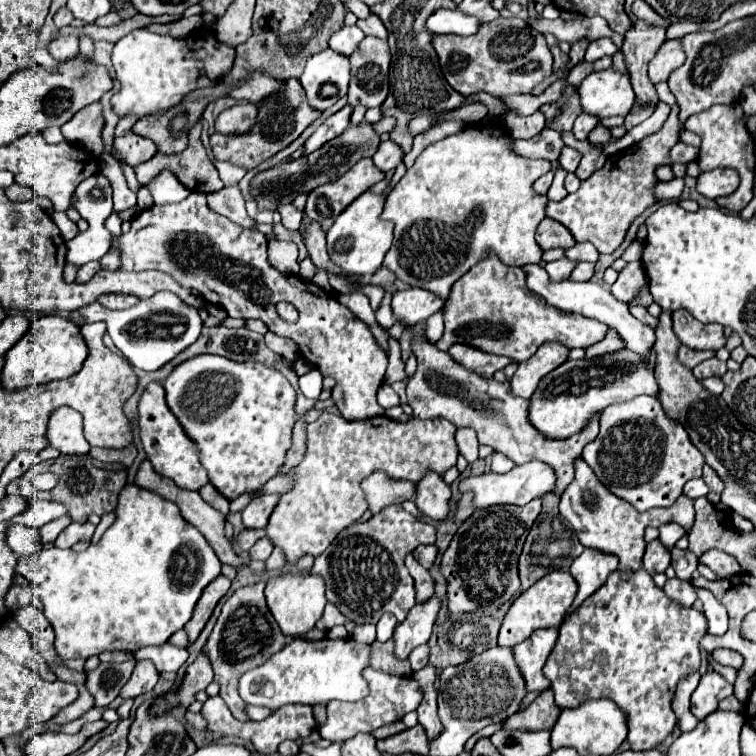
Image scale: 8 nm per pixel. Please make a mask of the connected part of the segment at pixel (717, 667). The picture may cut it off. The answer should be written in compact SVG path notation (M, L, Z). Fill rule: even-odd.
M707 655L707 660L709 664L713 667L715 671L720 673L722 676L726 678L726 680L734 685L736 677L737 677L737 670L732 667L722 666L720 664L716 664L716 662L712 659L711 655Z

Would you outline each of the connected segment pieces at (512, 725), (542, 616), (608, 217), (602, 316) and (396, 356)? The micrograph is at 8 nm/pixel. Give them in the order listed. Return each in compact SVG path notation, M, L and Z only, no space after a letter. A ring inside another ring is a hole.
M542 691L522 713L506 719L504 729L552 729L562 709L554 701L554 691Z
M552 571L552 573L544 575L526 593L522 593L512 603L512 607L508 609L508 613L506 613L504 621L502 621L498 645L502 645L502 647L514 647L516 643L522 643L524 639L528 639L536 629L542 629L542 627L554 627L554 629L558 629L562 625L564 615L570 609L574 597L576 597L576 581L572 579L570 573Z
M674 103L668 121L658 133L652 133L630 149L608 157L608 163L582 181L576 193L566 195L562 201L548 201L546 215L568 227L576 241L588 241L600 253L612 253L622 243L632 219L656 201L652 195L652 185L656 183L654 169L662 163L670 163L668 151L678 143L678 129L678 103Z
M524 265L522 267L524 273L526 273L526 281L528 281L528 287L530 291L542 295L548 303L556 305L558 309L564 309L564 311L570 311L570 313L580 313L584 317L590 317L590 319L596 319L596 321L602 321L606 323L608 327L614 327L620 337L624 339L626 347L634 353L640 355L642 361L648 361L650 359L650 349L654 345L654 337L652 337L652 329L648 325L644 325L642 321L638 321L630 311L628 311L628 305L618 301L608 289L604 289L602 285L598 283L592 283L592 281L586 281L586 283L572 283L572 281L562 281L560 285L558 283L550 283L548 281L548 273L542 265Z
M384 327L384 333L388 335L388 341L390 341L390 353L388 353L388 371L386 371L386 383L394 383L394 381L400 381L400 379L406 379L406 373L404 373L404 361L400 357L400 343L396 337L390 337L390 329Z

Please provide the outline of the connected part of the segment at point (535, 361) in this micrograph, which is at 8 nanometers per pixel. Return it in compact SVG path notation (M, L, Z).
M544 343L538 347L538 351L518 363L518 371L510 379L510 391L512 395L532 395L536 389L536 383L552 369L556 369L560 363L566 361L568 347L560 343Z

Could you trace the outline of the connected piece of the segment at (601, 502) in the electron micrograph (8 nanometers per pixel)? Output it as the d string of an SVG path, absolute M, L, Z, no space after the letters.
M582 457L574 461L574 481L568 485L568 489L560 497L560 515L568 519L568 523L574 527L580 543L584 547L600 549L606 553L614 553L620 559L618 569L640 569L642 565L642 555L644 555L644 529L646 527L660 527L664 523L678 523L686 531L692 529L694 523L694 501L688 499L686 495L680 495L672 507L658 507L658 509L648 509L644 513L638 513L632 505L628 505L624 499L612 495L594 475L594 471L584 463Z

